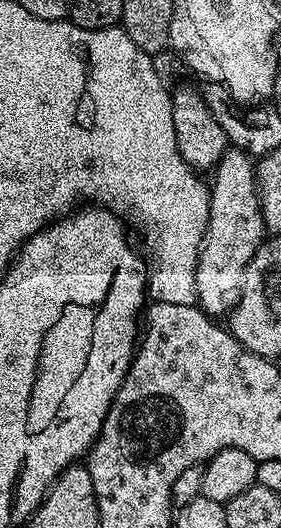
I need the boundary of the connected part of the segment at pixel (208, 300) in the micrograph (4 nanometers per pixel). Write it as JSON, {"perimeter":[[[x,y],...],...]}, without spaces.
{"perimeter":[[[231,146],[213,169],[215,181],[210,181],[209,184],[211,209],[207,219],[207,229],[199,247],[197,270],[195,271],[195,299],[198,307],[212,318],[226,317],[234,308],[243,292],[243,277],[247,275],[249,262],[255,257],[255,251],[265,239],[263,215],[259,209],[259,191],[255,189],[255,166],[256,161],[248,153],[241,148]]]}

